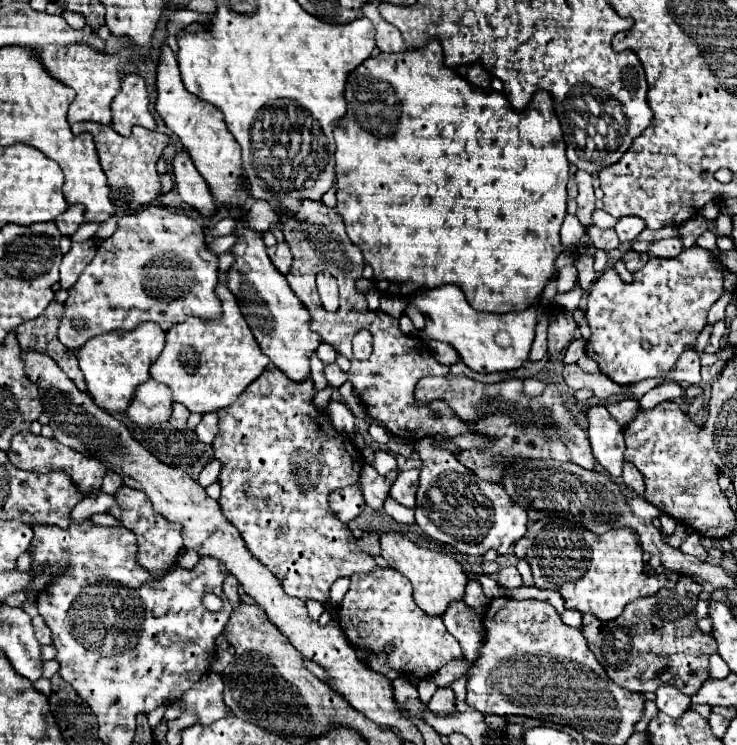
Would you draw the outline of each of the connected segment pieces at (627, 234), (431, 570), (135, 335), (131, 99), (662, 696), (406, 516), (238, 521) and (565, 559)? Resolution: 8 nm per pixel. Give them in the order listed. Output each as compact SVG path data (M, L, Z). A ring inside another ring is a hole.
M622 217L616 223L616 233L618 233L618 237L620 237L622 243L624 241L632 243L642 229L646 229L646 223L640 217Z
M384 533L380 537L380 547L382 547L382 557L388 561L388 565L400 569L400 573L404 573L410 579L414 587L414 601L422 611L432 615L442 615L450 601L464 597L464 587L468 577L462 571L460 563L452 559L448 553L420 547L400 533Z
M142 323L134 331L106 333L78 349L80 369L94 403L110 413L126 411L140 383L150 379L150 365L164 349L164 331L156 323Z
M128 73L124 77L122 89L112 101L112 115L112 127L126 137L134 125L156 129L156 121L148 109L148 93L140 75Z
M664 683L656 689L656 705L662 713L670 715L670 717L680 717L686 709L692 707L690 697L684 695L676 685L672 683Z
M386 497L384 511L386 511L388 515L392 515L396 521L414 527L414 511L408 509L408 507L404 507L404 505L400 505L400 503L396 503L392 497Z
M270 367L270 369L264 369L264 373L252 381L252 385L248 385L248 389L244 389L244 393L240 393L240 397L226 409L220 409L218 411L218 417L220 417L220 433L216 435L212 447L214 447L214 457L222 461L222 471L220 471L220 485L222 485L222 495L218 499L222 511L224 511L224 517L240 531L242 539L246 541L246 547L250 549L250 553L262 563L266 565L276 577L278 581L282 583L284 591L292 597L298 597L302 601L308 601L308 599L316 599L320 603L326 603L330 601L328 597L328 591L332 587L332 583L338 579L338 577L350 577L354 573L364 573L364 571L370 571L374 569L374 559L368 555L368 553L362 553L356 549L356 539L352 535L347 524L336 521L336 517L332 517L332 511L328 507L328 493L334 491L334 489L340 489L340 487L346 487L346 485L354 485L358 483L358 477L360 477L360 471L364 467L364 461L362 461L362 455L360 451L352 444L352 441L344 439L336 427L332 425L332 421L324 415L324 411L320 411L314 403L314 395L316 395L316 387L312 383L312 379L304 379L304 381L292 381L290 377L286 377L280 369L276 367Z
M536 521L530 523L526 535L516 541L514 553L530 563L536 587L558 591L566 601L566 609L590 613L604 621L618 617L630 601L648 597L662 587L676 585L678 581L676 571L664 571L662 575L646 573L636 533L624 527L596 535L580 525L562 527Z

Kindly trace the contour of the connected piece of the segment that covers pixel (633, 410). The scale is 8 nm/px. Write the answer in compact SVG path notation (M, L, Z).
M620 399L612 407L612 417L618 421L620 427L626 427L632 423L632 419L638 415L640 403L636 399Z

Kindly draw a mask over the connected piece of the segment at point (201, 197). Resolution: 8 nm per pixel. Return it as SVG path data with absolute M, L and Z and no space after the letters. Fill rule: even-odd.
M180 149L174 155L172 161L172 175L174 175L174 183L176 189L182 197L182 201L186 201L188 205L192 205L194 209L198 209L204 217L212 215L216 211L216 203L214 197L208 189L208 183L204 181L204 177L198 173L198 169L192 163L192 157L186 149Z

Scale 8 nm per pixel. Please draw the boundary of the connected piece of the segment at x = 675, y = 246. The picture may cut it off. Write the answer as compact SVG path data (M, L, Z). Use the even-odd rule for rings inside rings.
M670 237L670 239L662 239L662 241L652 243L650 249L648 249L648 255L650 257L668 257L668 259L672 259L672 257L680 255L682 249L684 249L682 241L678 237Z

